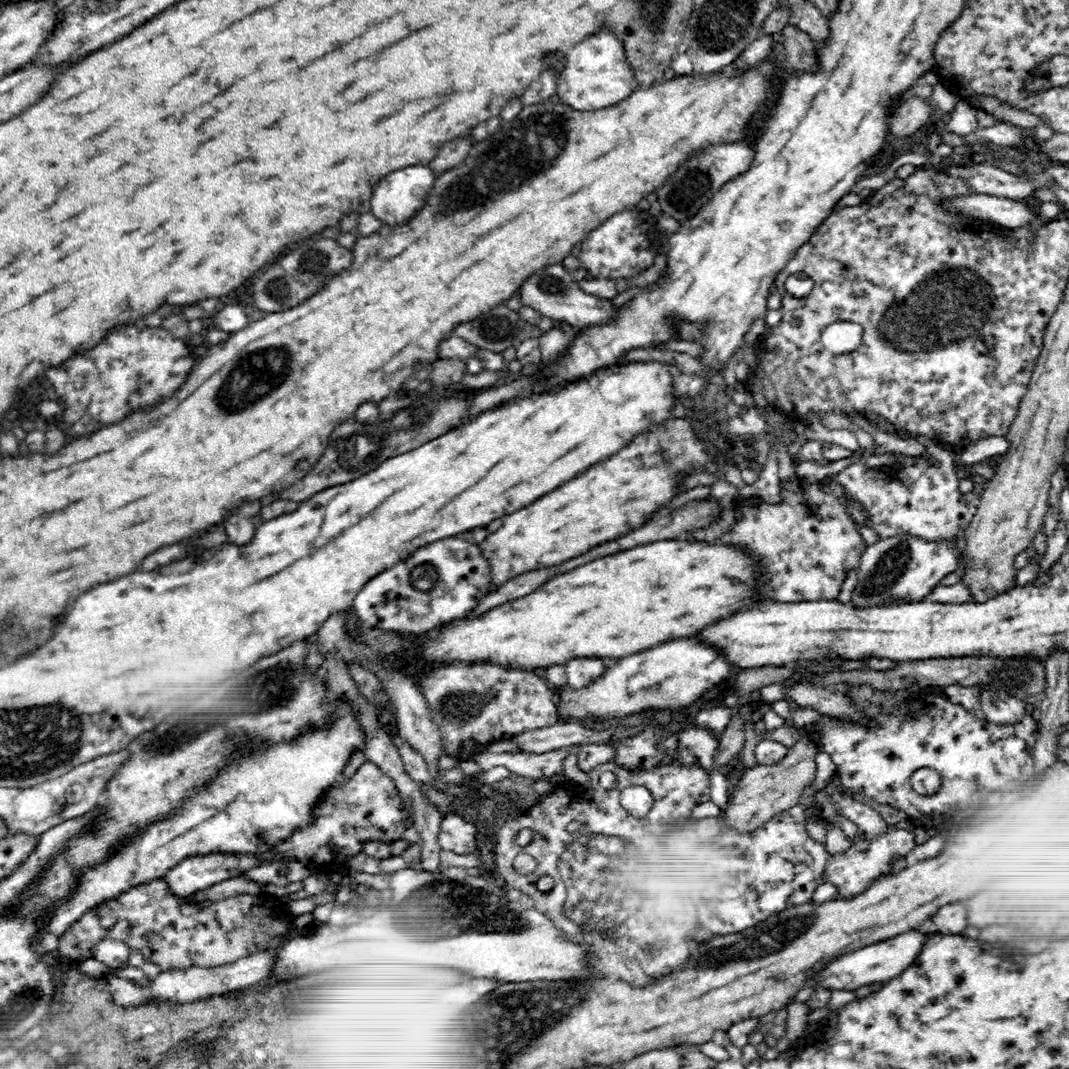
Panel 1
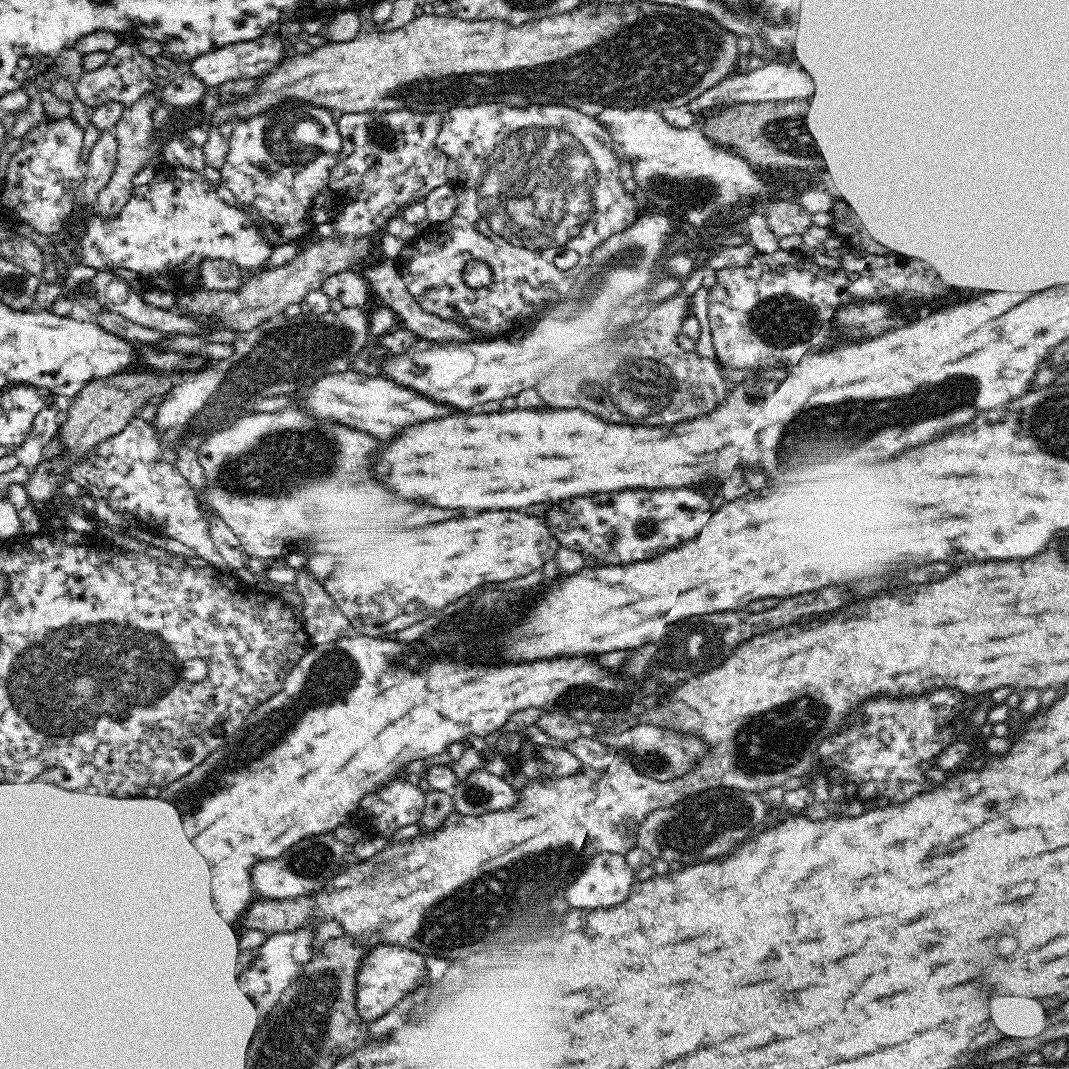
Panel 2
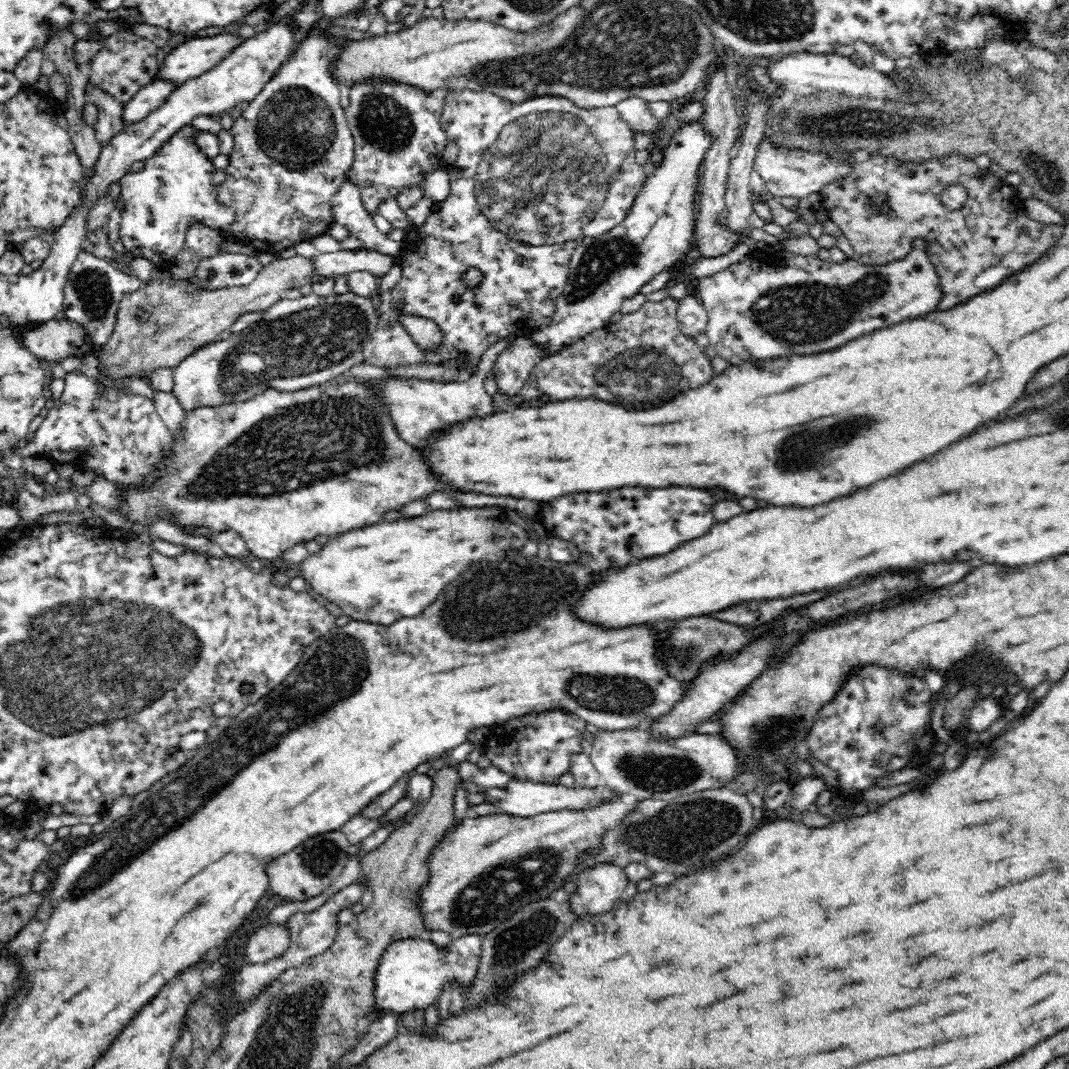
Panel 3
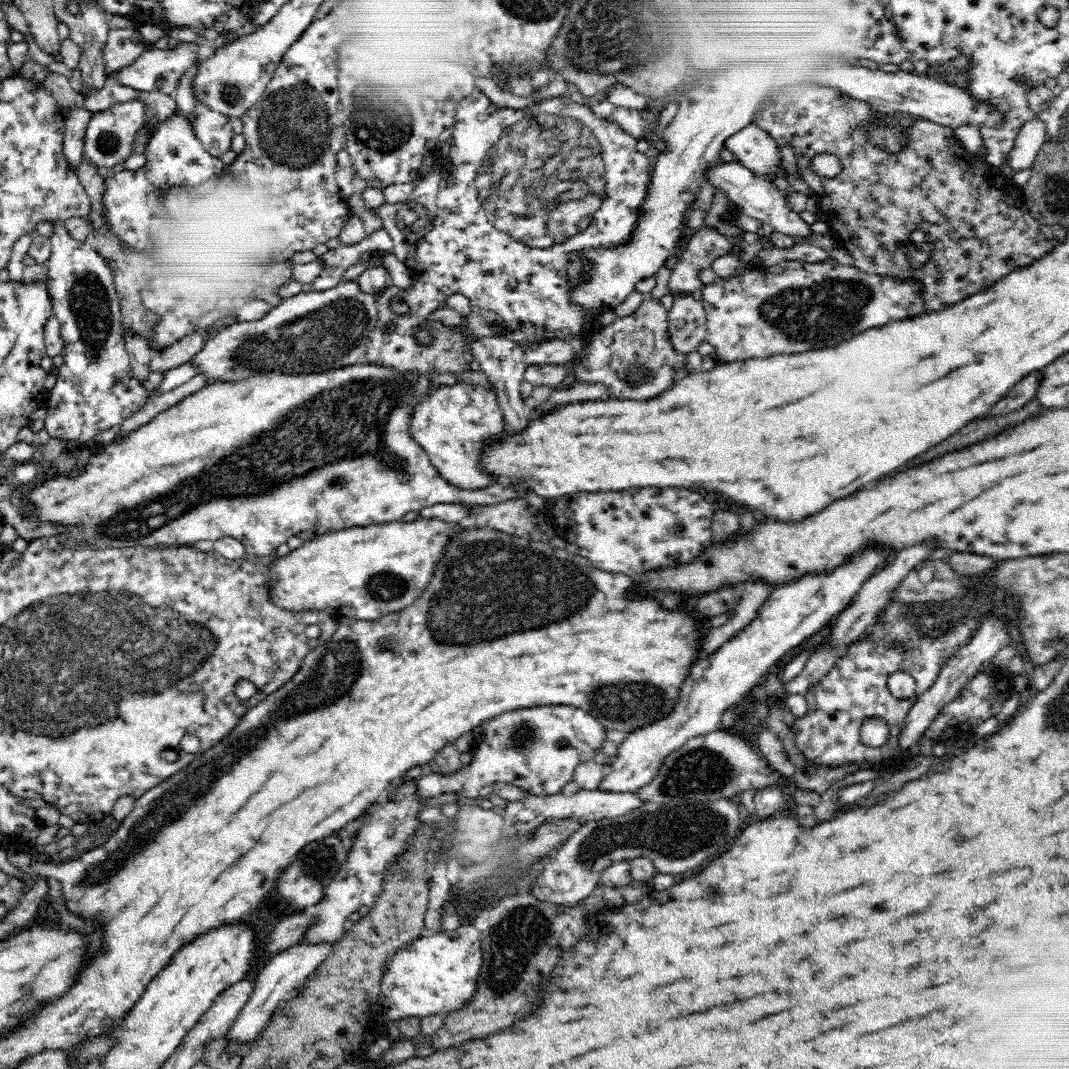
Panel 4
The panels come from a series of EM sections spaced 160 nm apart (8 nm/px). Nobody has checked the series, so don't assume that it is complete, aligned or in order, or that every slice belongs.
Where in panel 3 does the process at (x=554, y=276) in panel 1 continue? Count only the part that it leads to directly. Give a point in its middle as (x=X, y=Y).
(x=522, y=798)

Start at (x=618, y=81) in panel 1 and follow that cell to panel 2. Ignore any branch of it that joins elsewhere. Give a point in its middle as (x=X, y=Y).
(x=387, y=975)

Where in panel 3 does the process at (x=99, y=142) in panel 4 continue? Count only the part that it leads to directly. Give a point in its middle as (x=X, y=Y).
(x=150, y=98)

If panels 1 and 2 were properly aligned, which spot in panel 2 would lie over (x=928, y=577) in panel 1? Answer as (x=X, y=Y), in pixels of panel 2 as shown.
(x=154, y=420)

